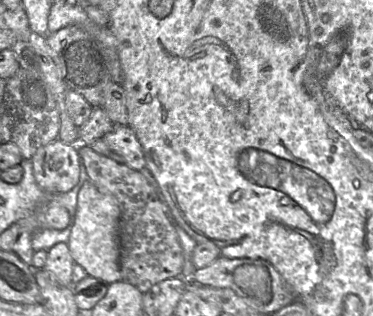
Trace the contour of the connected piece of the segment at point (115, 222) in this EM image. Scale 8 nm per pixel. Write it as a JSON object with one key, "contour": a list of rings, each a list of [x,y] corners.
{"contour":[[[86,181],[77,196],[74,223],[67,242],[74,263],[84,268],[91,277],[107,285],[122,280],[119,247],[120,209],[110,195],[100,192],[95,185]]]}

